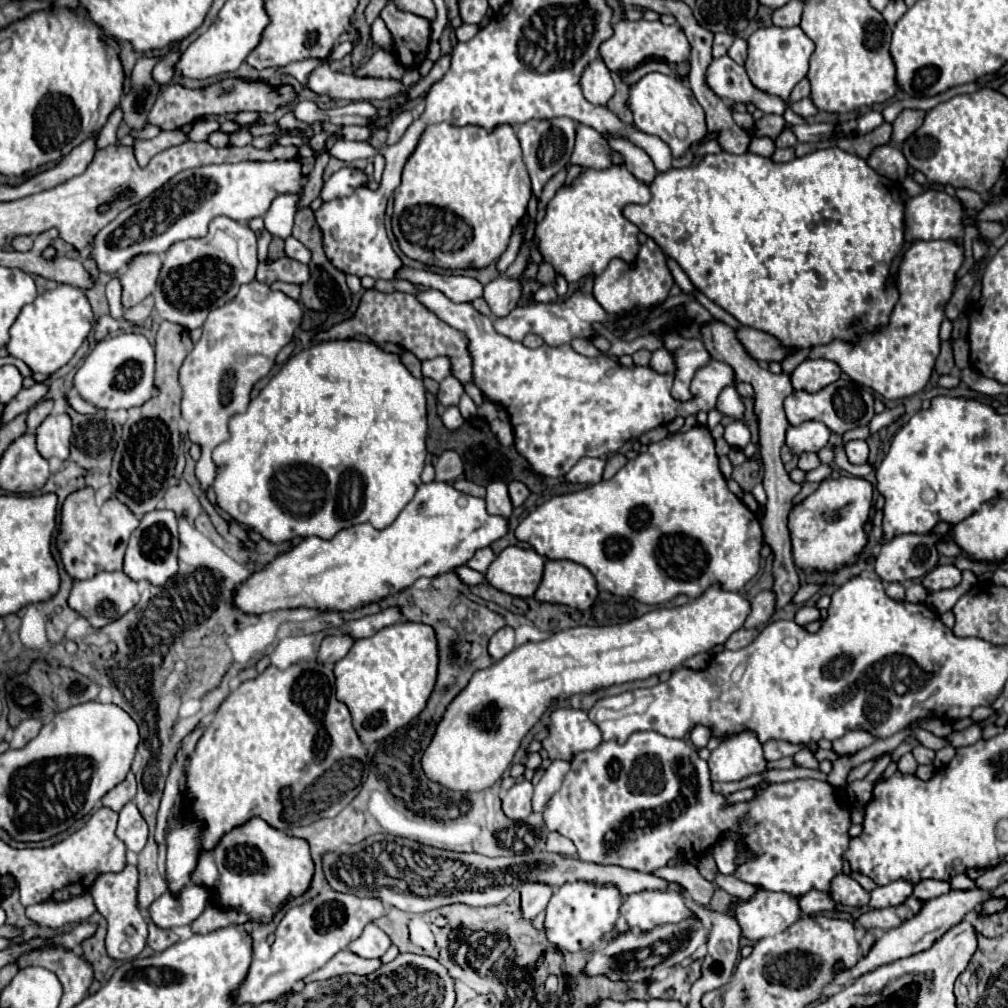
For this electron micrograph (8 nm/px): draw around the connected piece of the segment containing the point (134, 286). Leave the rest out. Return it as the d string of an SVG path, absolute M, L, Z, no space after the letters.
M135 255L131 263L123 271L119 271L119 279L123 285L123 305L133 307L141 303L155 291L157 277L161 269L161 255Z

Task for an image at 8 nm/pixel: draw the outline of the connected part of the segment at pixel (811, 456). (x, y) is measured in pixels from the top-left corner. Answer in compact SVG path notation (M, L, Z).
M803 453L803 455L799 457L799 469L803 469L803 471L817 469L819 465L821 465L821 461L819 461L817 453Z

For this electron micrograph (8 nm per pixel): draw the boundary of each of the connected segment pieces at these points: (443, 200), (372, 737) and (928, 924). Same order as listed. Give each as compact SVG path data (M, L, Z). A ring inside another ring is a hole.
M449 123L427 125L415 151L409 155L401 185L395 189L395 215L391 227L401 251L421 263L443 269L487 267L499 259L507 249L513 225L525 215L531 199L531 179L523 165L519 139L513 125L499 125L495 131L465 125L453 127Z
M401 621L353 643L351 651L335 663L337 699L349 707L353 727L365 745L389 737L423 711L437 681L437 667L435 629L425 623Z
M973 889L973 891L949 891L947 895L929 899L919 909L917 915L903 921L899 927L887 929L881 937L877 937L877 941L871 945L867 955L859 957L859 963L855 963L855 967L839 967L839 971L835 971L835 979L831 981L831 985L845 985L849 979L871 973L871 971L875 971L875 969L879 969L879 967L883 967L887 963L895 963L895 961L905 959L909 955L915 955L919 951L927 951L927 947L931 947L931 943L935 943L935 939L943 937L951 927L961 923L963 917L969 911L975 911L977 905L983 901L983 897L985 897L985 891Z

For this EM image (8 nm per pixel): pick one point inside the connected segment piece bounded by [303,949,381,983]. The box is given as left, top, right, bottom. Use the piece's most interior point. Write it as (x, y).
(344, 962)

